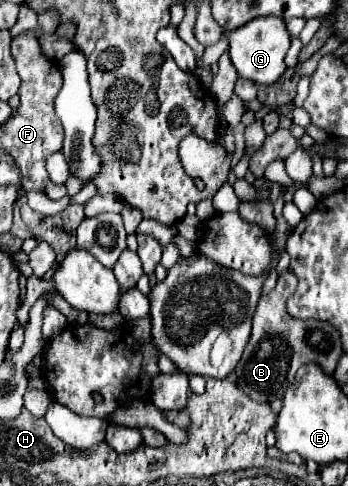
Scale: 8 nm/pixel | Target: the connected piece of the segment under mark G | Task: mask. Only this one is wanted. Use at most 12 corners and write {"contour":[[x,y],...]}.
{"contour":[[256,17],[228,35],[240,79],[270,87],[286,71],[290,31]]}

